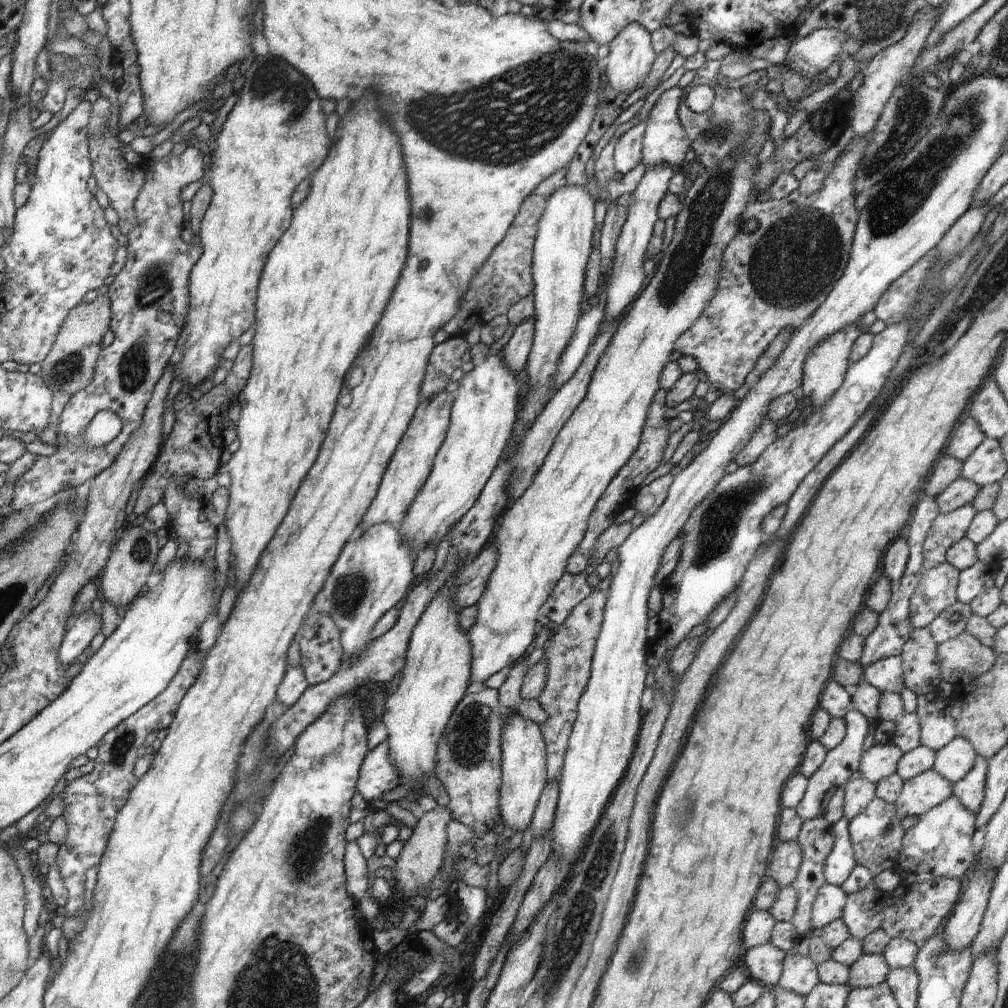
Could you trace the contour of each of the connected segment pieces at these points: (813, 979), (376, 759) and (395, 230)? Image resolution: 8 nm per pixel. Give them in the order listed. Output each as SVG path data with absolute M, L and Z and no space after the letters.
M812 936L800 938L794 944L794 948L790 948L790 952L785 953L782 976L778 984L784 990L796 992L804 998L820 982L817 964L807 956Z
M386 742L378 744L367 752L360 767L357 780L357 792L366 804L372 807L376 800L382 800L383 794L398 787L396 768L390 760L390 746Z
M364 96L364 100L352 104L352 108L340 118L336 128L336 138L334 138L332 148L330 148L330 154L312 178L310 194L294 210L290 226L268 255L260 277L254 323L256 329L253 336L254 340L252 340L252 346L254 346L252 370L250 370L250 380L246 382L244 390L238 394L240 417L236 423L232 424L240 441L240 450L231 454L231 458L226 465L226 471L231 476L231 485L228 487L230 504L228 505L228 512L226 512L225 525L228 536L230 536L230 544L232 544L231 558L234 558L234 574L238 579L235 586L236 589L238 588L238 593L242 591L244 584L250 580L252 572L256 570L260 554L264 552L264 548L272 540L276 528L280 526L282 518L286 516L286 512L290 508L292 496L296 494L296 490L302 484L304 476L308 474L310 466L316 462L318 450L320 450L322 440L324 440L326 430L328 430L328 422L332 420L332 414L334 414L334 404L336 404L338 394L342 390L344 374L348 372L348 368L356 360L358 352L368 342L370 332L376 328L376 324L380 322L380 314L384 314L384 308L388 306L388 300L394 292L394 286L396 286L396 282L400 278L400 272L402 272L402 268L406 264L406 258L408 258L408 226L410 226L408 218L410 218L410 200L408 200L408 190L406 190L406 172L404 172L404 162L402 162L402 152L400 152L400 146L398 146L398 138L390 130L384 116L378 112L376 98L374 96Z

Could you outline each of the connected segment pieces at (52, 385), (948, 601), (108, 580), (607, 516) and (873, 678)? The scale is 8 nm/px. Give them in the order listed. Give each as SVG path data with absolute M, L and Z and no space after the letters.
M106 294L98 295L90 303L80 302L68 313L56 342L40 363L41 371L38 373L53 395L64 392L71 397L92 382L96 360L103 349L102 337L108 332L111 318L111 303Z
M942 563L919 576L909 604L909 622L913 629L927 628L936 616L957 601L959 574L955 566Z
M142 525L124 529L122 537L116 540L115 550L113 549L112 554L108 556L100 578L106 600L116 608L128 606L141 594L140 590L146 584L146 578L156 563L159 551L157 540L156 534L144 529Z
M658 389L658 392L652 398L652 404L648 408L648 416L646 416L646 422L644 422L644 428L640 435L640 444L636 449L636 452L632 455L632 458L628 459L628 462L620 469L620 472L616 473L616 476L610 481L610 484L604 490L604 494L600 496L600 500L596 503L592 514L590 514L587 525L588 528L582 538L582 542L578 544L578 548L572 553L572 556L568 558L566 562L566 573L577 575L586 572L588 567L588 560L592 558L592 550L596 548L596 540L598 536L610 528L614 524L615 517L626 508L632 506L632 500L638 492L638 489L642 487L643 480L647 478L650 472L656 470L656 468L663 463L662 458L668 444L668 438L670 438L670 431L668 428L669 419L666 416L666 389Z
M900 656L882 658L868 668L863 668L863 678L878 692L900 694L905 687L904 671Z

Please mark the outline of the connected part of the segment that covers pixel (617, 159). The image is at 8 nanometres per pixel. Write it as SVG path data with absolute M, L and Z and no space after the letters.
M644 118L631 129L617 135L618 142L614 146L613 161L615 169L620 174L625 175L630 172L641 161L642 139L644 138L647 120L648 118Z

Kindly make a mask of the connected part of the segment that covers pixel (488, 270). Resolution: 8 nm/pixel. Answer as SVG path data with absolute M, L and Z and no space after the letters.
M568 166L549 176L534 188L534 192L524 200L524 204L520 206L520 212L516 214L516 218L507 230L506 236L496 248L492 249L492 254L482 264L480 272L476 272L476 276L472 276L472 282L468 284L468 292L464 294L464 300L462 300L456 316L444 325L444 332L449 337L463 337L470 332L470 328L474 324L484 326L494 316L506 314L514 304L518 304L520 300L534 292L532 276L533 246L538 232L538 221L544 214L548 198L558 188L564 188L567 185L567 172Z

